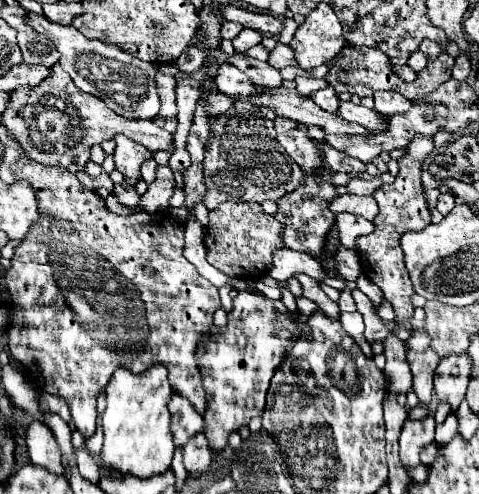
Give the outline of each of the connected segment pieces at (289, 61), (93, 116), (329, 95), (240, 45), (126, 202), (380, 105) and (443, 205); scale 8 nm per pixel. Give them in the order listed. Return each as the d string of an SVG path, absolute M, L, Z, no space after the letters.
M277 42L275 50L269 54L269 64L275 68L275 70L283 70L285 66L295 66L295 58L293 58L293 50L289 50L287 44L281 44Z
M59 64L53 66L53 78L49 78L49 82L41 82L39 86L21 86L11 94L9 110L5 110L1 122L5 122L5 128L13 134L13 138L17 138L25 154L45 166L59 166L72 173L84 172L89 148L111 140L117 134L125 134L151 152L173 152L175 148L167 130L159 128L151 120L125 120L119 114L113 114L101 98L79 90Z
M327 86L327 88L323 88L323 90L313 92L313 94L311 94L311 98L313 98L313 102L315 102L321 110L325 110L325 112L337 112L339 98L335 96L335 90L333 90L331 86Z
M245 28L245 30L241 30L241 34L239 34L237 38L233 38L233 46L235 46L235 50L237 50L237 52L245 54L251 46L261 44L261 40L263 40L263 36L261 36L259 32Z
M115 184L115 186L113 186L113 194L115 194L117 202L119 202L119 204L123 204L123 206L135 208L135 206L139 204L139 194L137 194L137 190L135 190L133 186L123 190L123 186L121 186L121 184Z
M379 92L373 98L375 98L377 112L383 114L383 116L387 116L387 118L391 118L397 112L405 112L411 106L411 102L405 96L397 94L397 92Z
M452 193L441 194L437 203L437 210L443 215L448 215L456 205L456 198Z

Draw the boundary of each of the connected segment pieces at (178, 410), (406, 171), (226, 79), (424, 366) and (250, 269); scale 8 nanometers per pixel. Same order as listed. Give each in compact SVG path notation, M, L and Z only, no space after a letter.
M173 394L167 408L171 414L171 434L175 446L183 446L189 438L193 438L193 434L201 432L205 420L197 414L197 410L193 410L193 406L189 406L189 402L185 402L185 398Z
M416 136L411 141L411 144L406 148L406 154L399 159L399 174L397 174L395 182L379 188L373 194L377 204L379 204L379 216L373 220L375 232L361 236L357 240L357 254L359 254L363 274L383 290L385 300L393 306L399 322L405 322L413 316L411 296L415 294L411 280L409 280L409 274L405 270L399 240L405 232L411 232L411 230L417 232L417 230L423 230L425 226L431 224L431 214L429 214L427 202L423 198L421 170L423 170L423 161L433 152L433 148L435 146L433 146L432 138Z
M219 64L219 70L217 70L217 76L213 78L213 82L219 92L223 92L231 98L255 94L253 82L239 68L235 68L231 64Z
M425 350L425 352L407 352L407 362L411 366L413 372L413 390L419 396L421 404L429 404L433 398L433 376L435 376L435 368L439 364L439 356L433 350Z
M225 202L217 210L209 212L209 226L205 228L205 248L207 262L227 276L237 278L261 278L271 268L271 256L275 250L283 248L281 224L265 214L257 202Z

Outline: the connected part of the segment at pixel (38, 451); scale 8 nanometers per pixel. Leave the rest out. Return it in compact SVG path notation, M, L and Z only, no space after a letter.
M33 422L27 428L27 448L29 448L29 456L31 462L35 466L41 466L45 470L49 470L55 476L63 476L63 464L61 464L61 452L57 446L57 440L53 436L53 432L41 424L41 422Z

